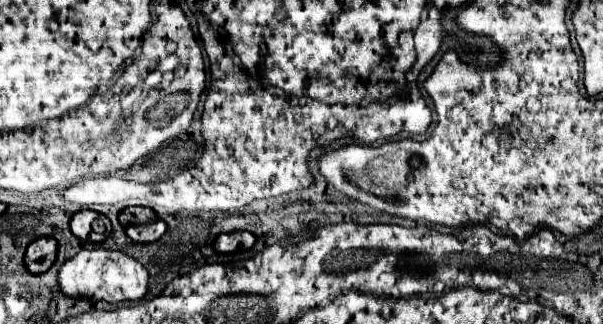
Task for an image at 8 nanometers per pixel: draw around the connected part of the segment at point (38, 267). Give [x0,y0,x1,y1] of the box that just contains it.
[25,238,57,274]

